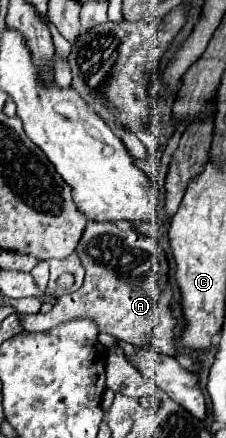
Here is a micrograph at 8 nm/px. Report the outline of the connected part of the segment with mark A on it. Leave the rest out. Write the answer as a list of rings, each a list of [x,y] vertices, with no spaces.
[[[88,220],[82,238],[76,244],[76,254],[86,270],[84,284],[78,292],[66,294],[48,314],[22,314],[26,330],[50,330],[74,318],[90,318],[100,332],[108,332],[128,344],[152,344],[160,354],[176,354],[174,320],[170,316],[172,288],[168,284],[168,262],[156,240],[150,240],[134,230],[120,230],[114,222]]]

